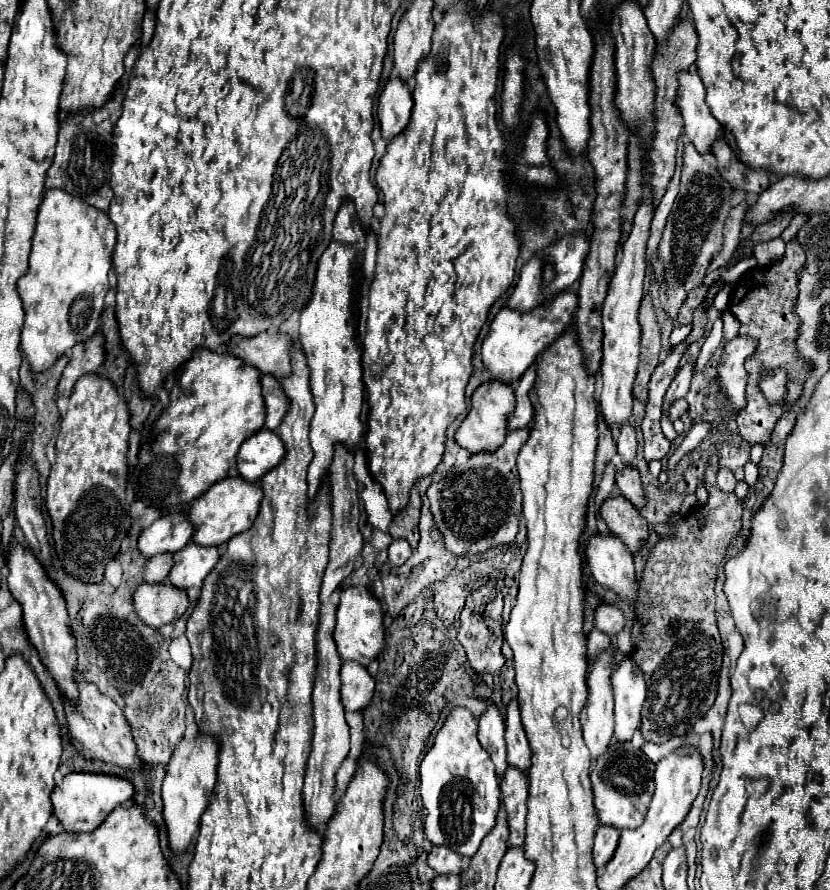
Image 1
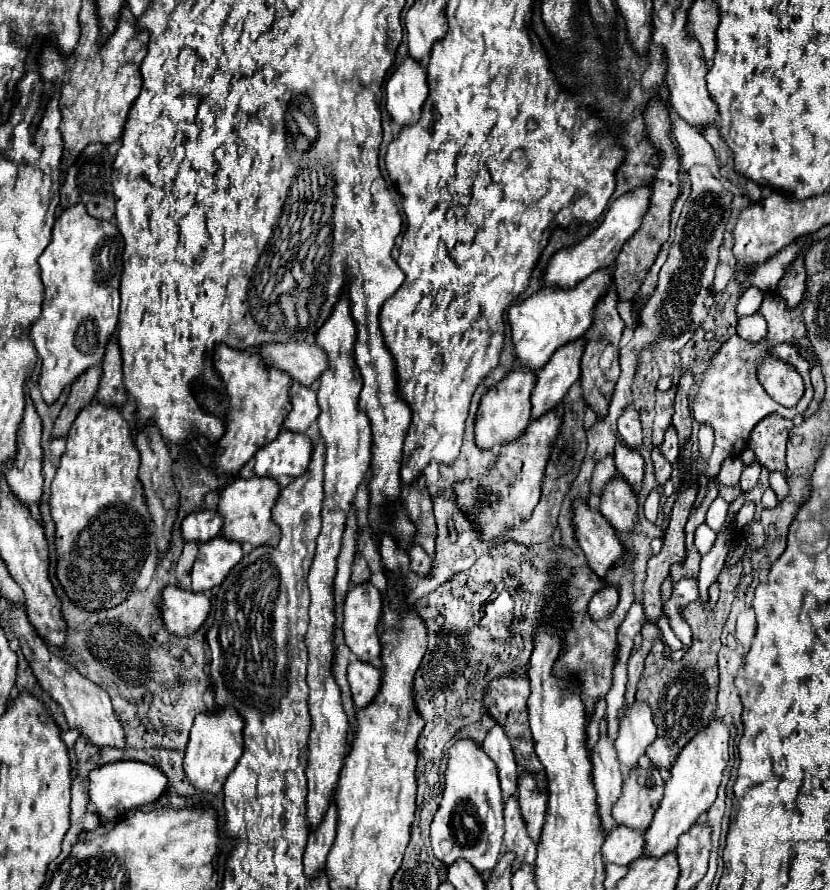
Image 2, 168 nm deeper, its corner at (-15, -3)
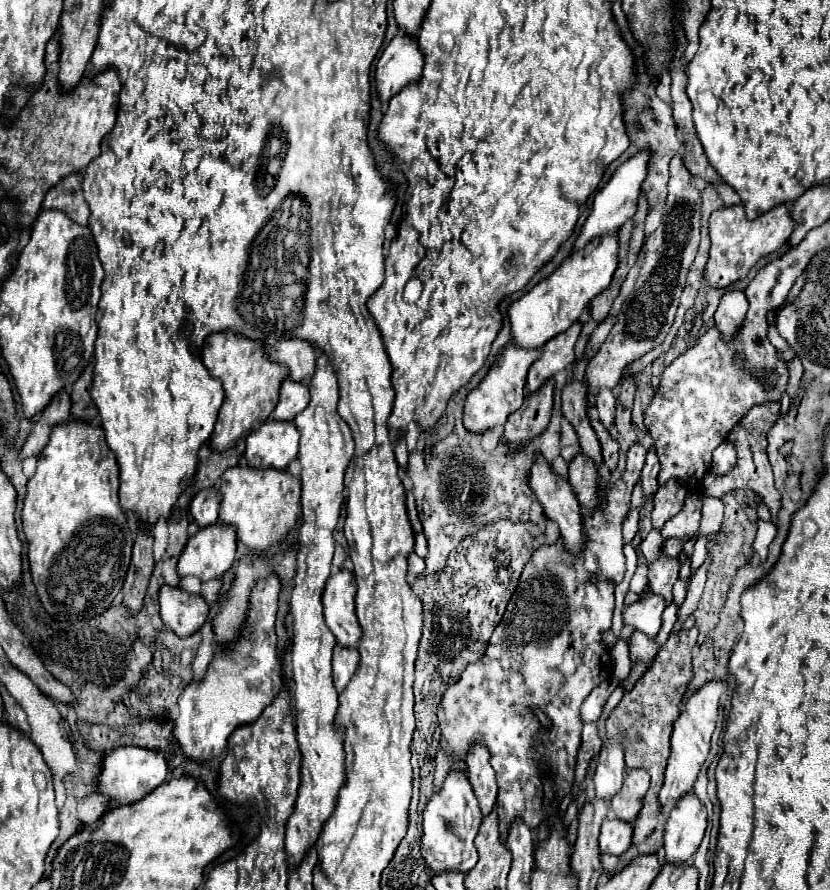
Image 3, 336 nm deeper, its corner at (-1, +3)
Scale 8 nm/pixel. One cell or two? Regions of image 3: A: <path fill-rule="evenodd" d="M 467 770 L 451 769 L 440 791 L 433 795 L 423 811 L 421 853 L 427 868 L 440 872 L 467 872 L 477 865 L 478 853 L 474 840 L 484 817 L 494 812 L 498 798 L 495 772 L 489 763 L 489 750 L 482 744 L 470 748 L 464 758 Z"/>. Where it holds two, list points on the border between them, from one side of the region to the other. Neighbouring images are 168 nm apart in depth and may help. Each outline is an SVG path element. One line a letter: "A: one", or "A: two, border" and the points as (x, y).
A: two, border (466, 771), (466, 776), (483, 817)

